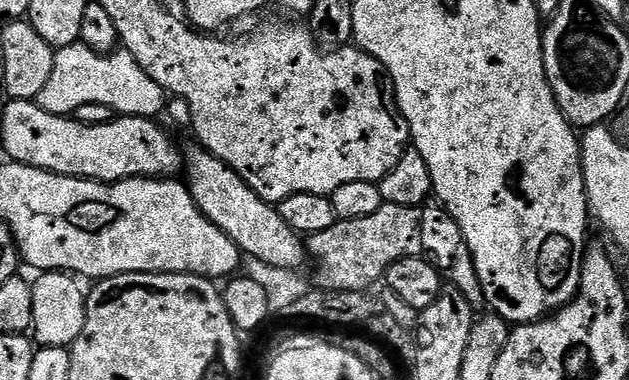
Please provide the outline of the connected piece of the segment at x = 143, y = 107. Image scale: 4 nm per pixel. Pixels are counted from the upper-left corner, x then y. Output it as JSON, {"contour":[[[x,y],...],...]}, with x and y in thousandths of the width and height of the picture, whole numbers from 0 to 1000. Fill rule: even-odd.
{"contour":[[[121,116],[92,124],[86,147],[84,192],[56,266],[67,289],[81,303],[100,308],[118,303],[119,289],[135,274],[161,274],[173,282],[189,305],[245,313],[253,305],[246,300],[256,297],[259,289],[259,258],[262,261],[262,242],[223,179],[218,158],[211,158],[211,147],[200,132],[189,126],[173,142],[156,142],[148,137],[148,126]]]}

